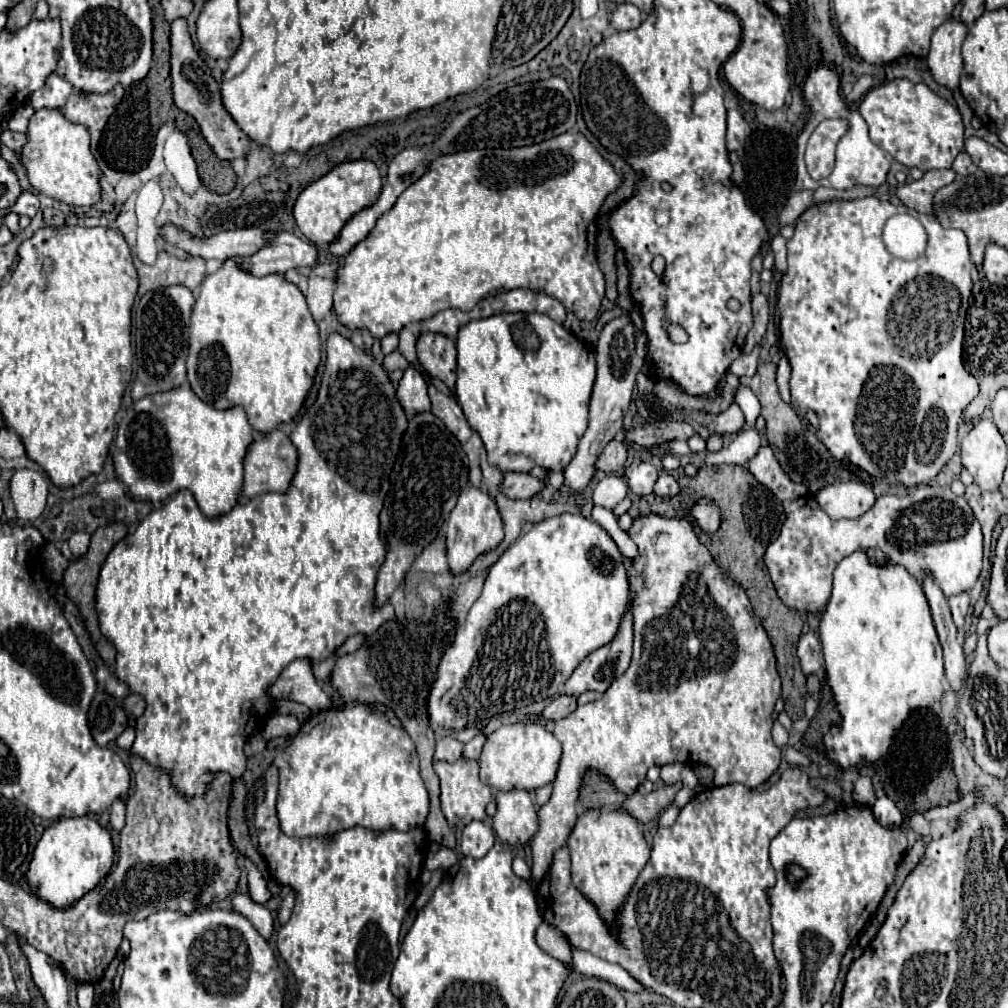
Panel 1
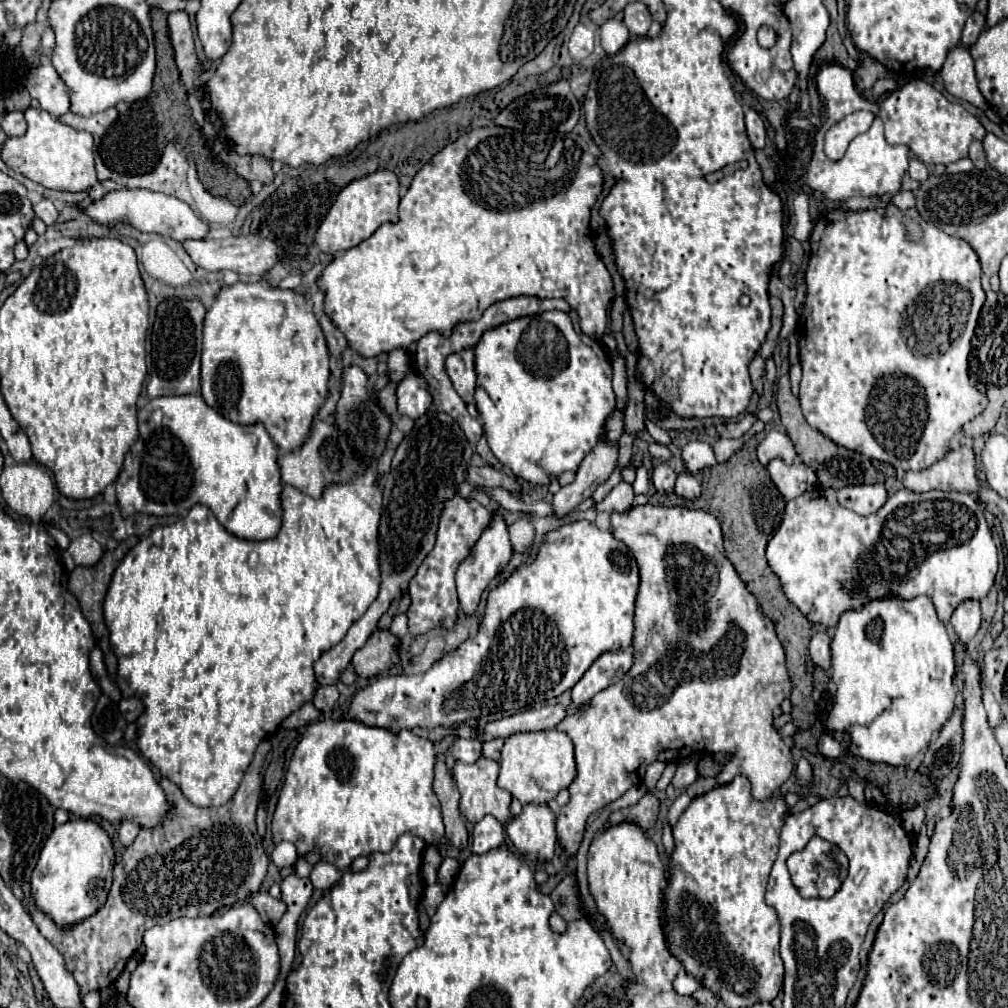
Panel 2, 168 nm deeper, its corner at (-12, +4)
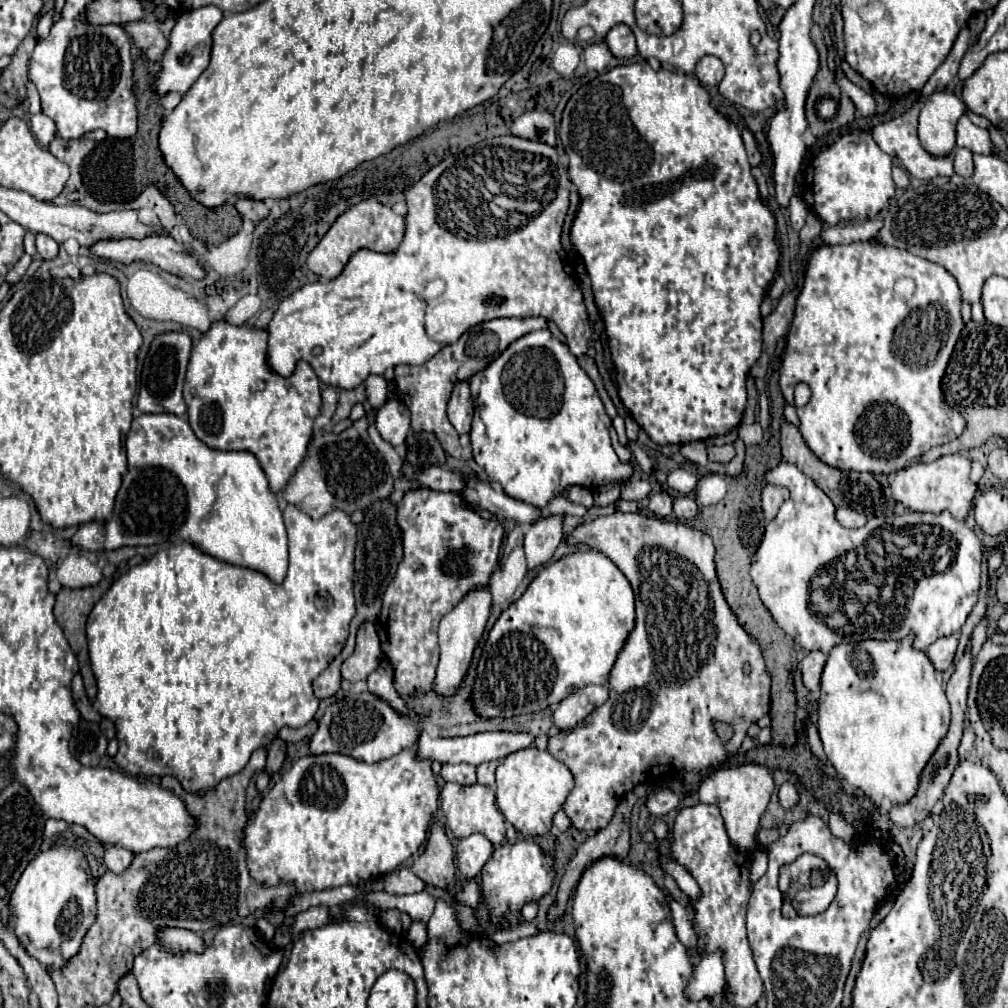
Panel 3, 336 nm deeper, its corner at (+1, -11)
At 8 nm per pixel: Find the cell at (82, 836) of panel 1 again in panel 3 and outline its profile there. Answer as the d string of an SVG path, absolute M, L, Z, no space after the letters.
M62 842L40 852L12 892L10 916L20 944L30 956L50 968L64 966L80 950L86 930L96 920L96 882L84 852Z

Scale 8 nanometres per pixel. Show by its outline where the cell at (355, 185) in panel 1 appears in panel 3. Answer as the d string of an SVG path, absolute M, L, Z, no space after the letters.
M376 198L362 200L360 204L348 208L344 214L336 218L336 222L330 226L330 230L324 234L324 238L318 242L318 246L308 254L306 266L314 274L322 278L336 278L350 256L360 248L370 248L376 252L392 252L400 244L404 236L404 218L396 216L388 206L380 204Z

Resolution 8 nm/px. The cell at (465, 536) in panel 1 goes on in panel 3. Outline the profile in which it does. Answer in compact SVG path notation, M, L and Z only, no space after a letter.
M478 586L472 588L468 594L464 594L464 598L454 606L454 610L450 610L438 628L438 638L440 638L440 662L438 662L438 670L436 670L436 680L434 680L434 688L440 694L454 694L458 684L462 682L474 648L484 632L484 626L488 622L490 616L490 606L492 606L492 594L490 594L490 586Z

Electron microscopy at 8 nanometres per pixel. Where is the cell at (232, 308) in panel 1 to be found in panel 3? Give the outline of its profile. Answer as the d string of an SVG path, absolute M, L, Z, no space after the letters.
M226 320L212 322L210 330L200 336L198 344L192 348L192 356L188 362L188 372L184 380L184 400L188 406L188 422L194 434L218 450L248 450L252 452L262 470L268 476L272 492L284 490L284 484L292 478L292 472L304 460L304 452L312 438L312 422L320 412L320 380L314 374L312 366L304 360L298 360L292 376L284 378L276 374L268 364L268 332L252 330L246 324L234 326Z

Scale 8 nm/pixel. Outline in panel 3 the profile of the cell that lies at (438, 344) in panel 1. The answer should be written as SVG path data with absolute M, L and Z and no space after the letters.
M456 382L452 396L448 400L448 418L452 422L452 426L460 432L460 434L468 434L470 432L470 424L472 424L472 412L474 412L474 404L470 398L470 388L468 382Z

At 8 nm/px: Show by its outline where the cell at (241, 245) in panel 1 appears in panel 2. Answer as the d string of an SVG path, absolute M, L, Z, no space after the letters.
M149 189L111 191L111 193L103 195L99 201L89 201L85 207L81 207L81 205L75 205L75 207L79 207L87 217L91 217L99 225L109 227L115 221L123 221L143 233L157 233L157 235L171 237L177 241L201 239L201 237L207 237L207 233L209 233L209 227L193 213L193 209L187 203L183 203L171 195L149 191Z

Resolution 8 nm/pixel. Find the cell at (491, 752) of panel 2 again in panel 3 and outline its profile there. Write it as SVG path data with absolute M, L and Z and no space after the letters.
M490 760L490 762L484 762L476 768L478 772L478 784L486 784L486 786L494 786L494 772L498 768L498 760Z

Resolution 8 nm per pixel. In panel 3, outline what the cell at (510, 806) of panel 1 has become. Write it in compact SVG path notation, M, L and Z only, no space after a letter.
M520 838L514 844L500 844L488 864L482 868L482 892L486 902L490 904L490 916L492 920L500 920L504 912L510 910L520 910L526 900L538 900L552 888L554 880L554 860L546 856L546 852L538 846L534 838Z

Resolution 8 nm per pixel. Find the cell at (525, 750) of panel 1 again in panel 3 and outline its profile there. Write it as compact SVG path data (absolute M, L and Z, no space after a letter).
M530 746L530 748L524 748L524 750L508 754L500 762L500 766L496 770L496 806L504 814L504 818L522 836L532 836L532 838L544 836L544 834L548 834L548 830L552 826L552 816L562 808L562 804L564 804L568 792L572 790L572 786L574 786L574 778L570 774L570 770L560 760L556 760L546 750L538 750L536 746Z

